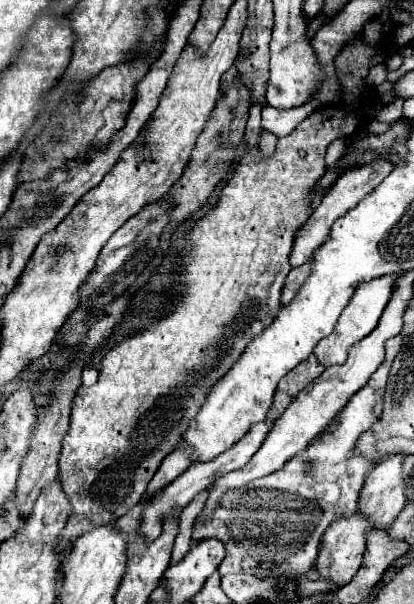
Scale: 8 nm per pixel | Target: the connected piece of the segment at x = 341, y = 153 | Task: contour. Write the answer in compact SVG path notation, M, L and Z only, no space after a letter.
M337 139L333 145L329 145L329 147L327 147L325 163L327 163L329 167L335 167L335 165L337 165L337 161L345 157L345 153L347 153L347 151L345 151L345 139Z

